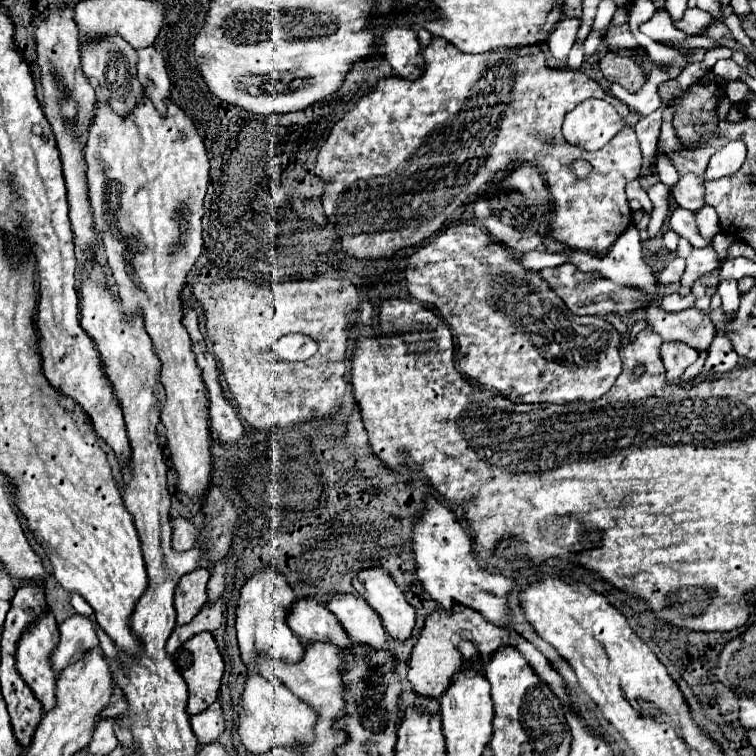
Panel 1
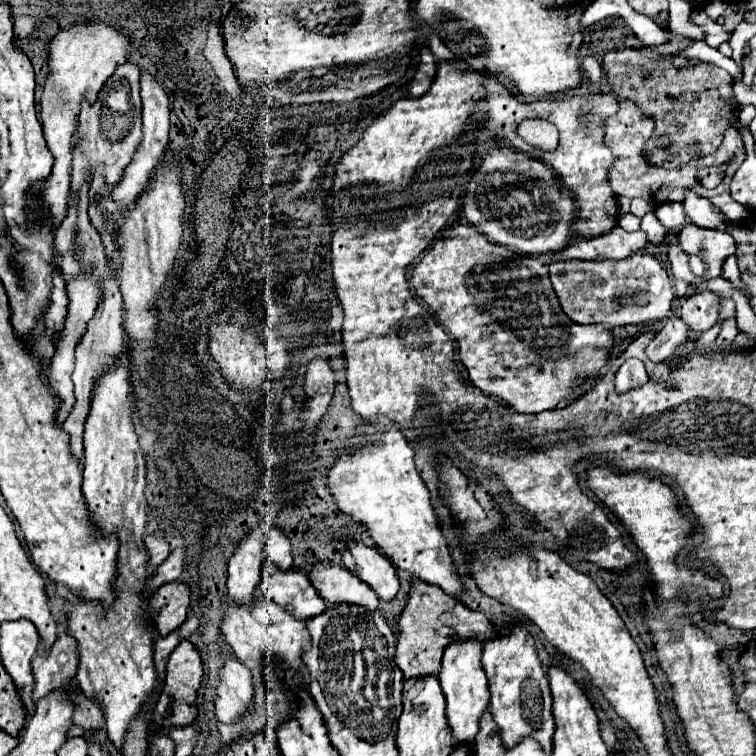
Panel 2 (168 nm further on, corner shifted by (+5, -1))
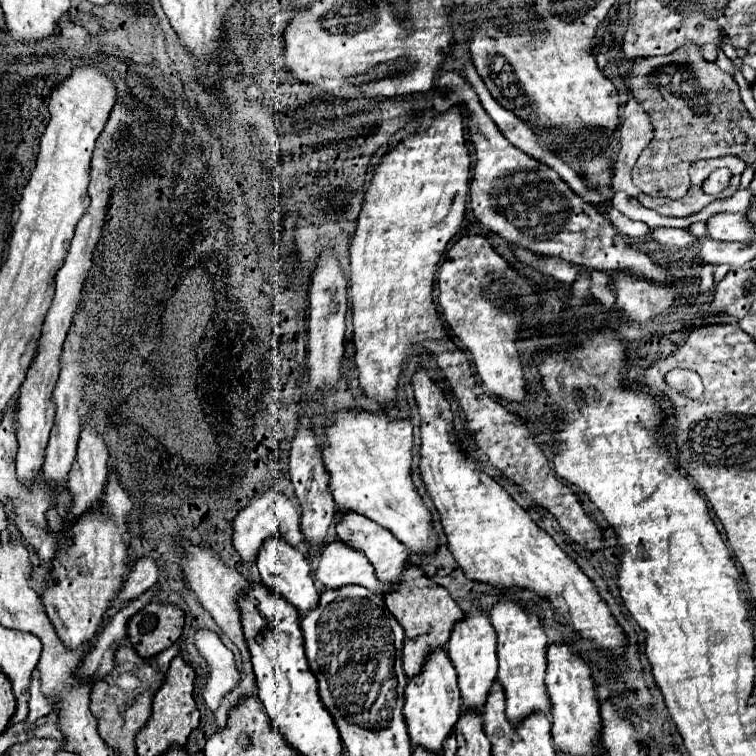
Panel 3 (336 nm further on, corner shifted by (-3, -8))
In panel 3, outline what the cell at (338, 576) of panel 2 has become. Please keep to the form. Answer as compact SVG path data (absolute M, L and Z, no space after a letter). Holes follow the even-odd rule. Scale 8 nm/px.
M339 539L331 541L323 549L315 579L321 585L333 589L343 585L363 585L367 589L379 589L381 585L373 573L373 565L369 565L369 559Z

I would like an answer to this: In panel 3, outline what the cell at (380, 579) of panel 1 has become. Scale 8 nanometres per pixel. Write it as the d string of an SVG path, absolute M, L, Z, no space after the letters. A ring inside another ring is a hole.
M343 513L341 519L337 521L337 535L343 543L355 547L357 551L365 553L365 557L371 561L371 565L375 567L375 575L377 579L389 587L391 583L395 583L401 575L401 571L407 567L409 563L409 553L405 549L405 545L401 545L393 533L389 533L389 529L377 525L375 521L367 519L365 515L359 515L359 513Z

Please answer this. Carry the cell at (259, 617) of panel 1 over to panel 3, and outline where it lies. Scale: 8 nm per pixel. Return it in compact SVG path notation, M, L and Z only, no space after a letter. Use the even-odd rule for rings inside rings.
M275 487L269 489L269 491L265 491L265 493L259 493L257 497L253 497L253 499L237 513L233 527L235 527L233 545L235 545L235 549L239 551L239 555L241 555L241 559L243 559L245 563L255 561L255 557L257 557L257 553L259 553L259 549L261 549L261 543L263 543L267 537L275 535L275 533L283 535L283 537L287 539L287 543L291 543L291 545L303 543L303 533L301 533L301 529L299 529L299 509L297 509L297 505L295 505L283 491L279 491L279 489L275 489Z

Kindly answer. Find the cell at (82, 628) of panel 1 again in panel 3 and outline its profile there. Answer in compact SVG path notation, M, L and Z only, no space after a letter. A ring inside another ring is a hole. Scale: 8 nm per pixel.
M37 671L33 673L31 677L31 687L29 687L29 693L31 693L31 699L29 699L29 713L27 713L27 719L25 723L35 723L39 717L45 717L53 705L47 701L47 697L41 693L41 681L37 677Z

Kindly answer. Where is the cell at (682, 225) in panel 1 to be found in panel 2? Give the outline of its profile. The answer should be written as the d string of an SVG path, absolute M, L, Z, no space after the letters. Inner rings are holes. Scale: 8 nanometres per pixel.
M687 224L679 234L677 234L679 246L683 250L695 250L703 262L709 266L709 278L719 276L721 272L721 262L735 254L735 242L729 232L721 230L705 230L693 224Z

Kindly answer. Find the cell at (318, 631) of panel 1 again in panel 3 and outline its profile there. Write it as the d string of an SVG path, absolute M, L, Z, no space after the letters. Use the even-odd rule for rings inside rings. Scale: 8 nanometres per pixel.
M269 537L261 549L259 549L259 555L257 555L257 569L261 573L261 579L267 587L271 587L273 591L281 593L289 603L293 603L301 615L305 615L307 611L315 609L317 607L317 597L319 597L319 591L313 583L313 577L311 577L311 567L309 567L309 561L307 557L293 545L289 545L283 537Z

